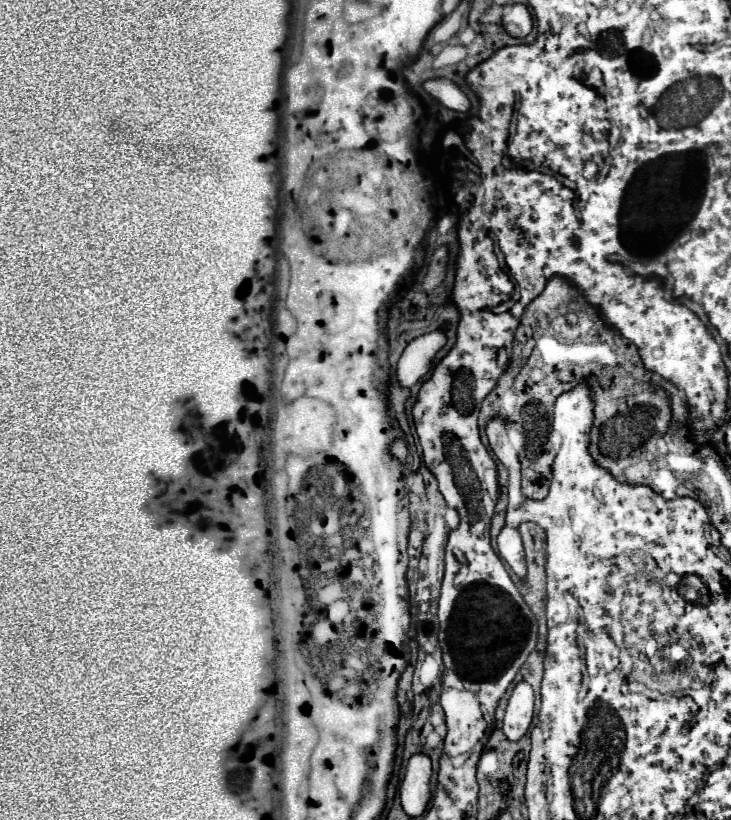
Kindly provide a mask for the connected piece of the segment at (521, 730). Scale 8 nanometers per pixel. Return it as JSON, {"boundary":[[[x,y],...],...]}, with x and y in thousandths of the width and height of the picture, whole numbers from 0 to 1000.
{"boundary":[[[709,832],[698,846],[687,885],[695,902],[711,902],[722,893],[728,866],[731,866],[728,837],[722,832]]]}

